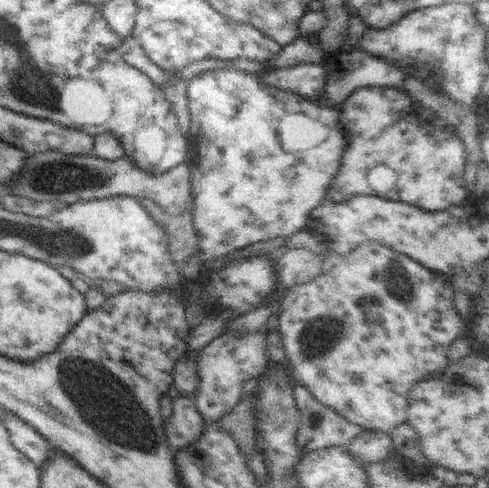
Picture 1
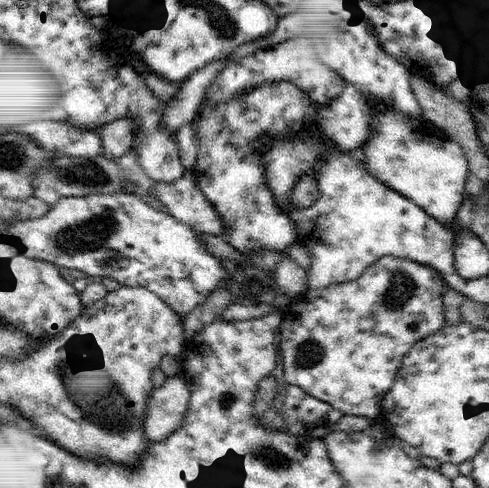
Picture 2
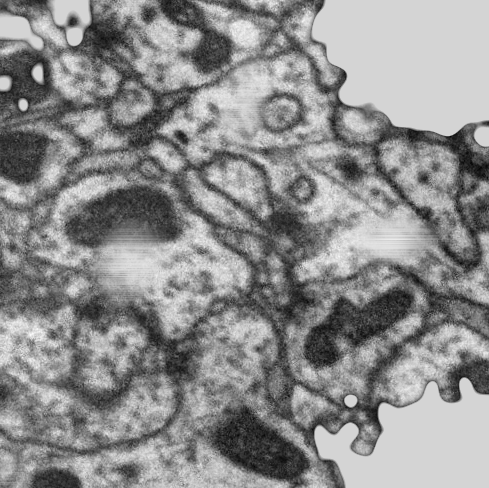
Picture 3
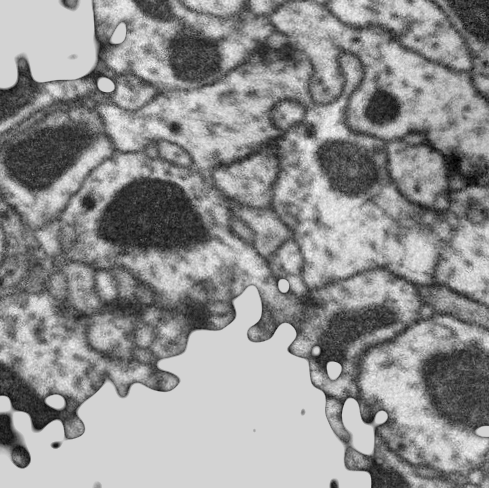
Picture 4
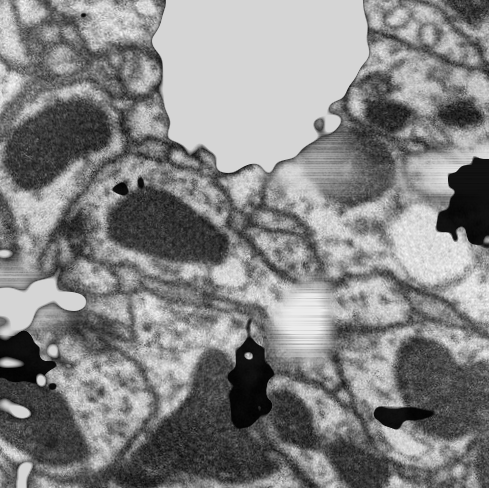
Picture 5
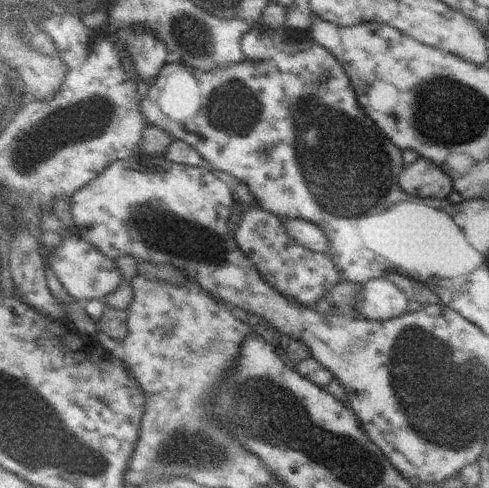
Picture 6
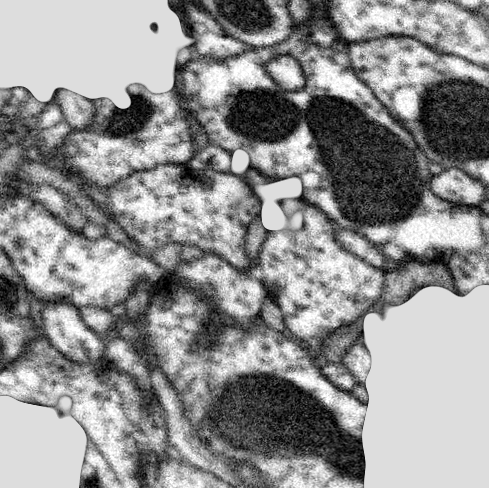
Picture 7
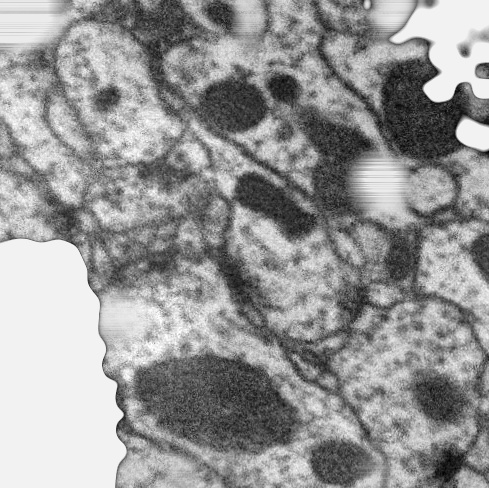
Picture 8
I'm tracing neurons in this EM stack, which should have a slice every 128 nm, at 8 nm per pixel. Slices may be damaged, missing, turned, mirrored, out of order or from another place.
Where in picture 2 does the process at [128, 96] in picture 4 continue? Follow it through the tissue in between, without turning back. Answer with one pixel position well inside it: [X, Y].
[117, 139]

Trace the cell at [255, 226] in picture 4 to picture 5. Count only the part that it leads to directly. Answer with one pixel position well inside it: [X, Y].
[269, 220]

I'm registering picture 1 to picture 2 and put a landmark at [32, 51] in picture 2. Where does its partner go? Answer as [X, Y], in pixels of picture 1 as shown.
[26, 43]

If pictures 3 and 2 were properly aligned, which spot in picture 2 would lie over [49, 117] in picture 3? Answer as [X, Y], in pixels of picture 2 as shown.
[54, 122]

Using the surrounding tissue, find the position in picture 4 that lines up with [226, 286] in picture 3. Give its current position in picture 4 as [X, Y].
[229, 284]

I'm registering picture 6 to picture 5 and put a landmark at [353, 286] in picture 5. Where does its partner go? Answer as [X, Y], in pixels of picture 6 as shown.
[353, 289]

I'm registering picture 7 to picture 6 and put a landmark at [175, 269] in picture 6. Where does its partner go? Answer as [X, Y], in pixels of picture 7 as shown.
[209, 269]

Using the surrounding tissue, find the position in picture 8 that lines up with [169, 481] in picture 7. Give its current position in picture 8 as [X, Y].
[136, 469]

